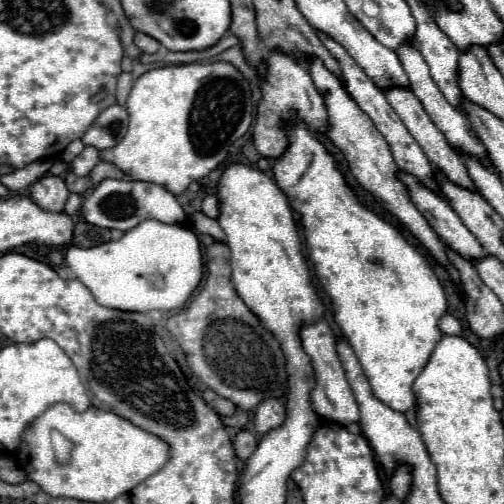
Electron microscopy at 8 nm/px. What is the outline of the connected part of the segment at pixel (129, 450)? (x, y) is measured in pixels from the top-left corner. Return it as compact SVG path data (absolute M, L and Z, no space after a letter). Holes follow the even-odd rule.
M69 405L49 407L25 431L17 461L25 469L27 479L41 485L51 497L71 497L79 501L113 501L129 493L137 483L157 473L169 459L169 445L133 423L111 411L89 407L83 413L73 411ZM51 431L59 431L73 443L67 463L59 463L51 447Z

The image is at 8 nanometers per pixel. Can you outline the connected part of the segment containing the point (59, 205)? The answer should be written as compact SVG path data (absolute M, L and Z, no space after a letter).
M45 175L31 187L31 199L47 211L63 211L69 197L65 181L57 175Z

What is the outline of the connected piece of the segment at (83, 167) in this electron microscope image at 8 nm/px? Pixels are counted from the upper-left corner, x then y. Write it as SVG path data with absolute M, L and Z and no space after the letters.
M85 147L77 159L71 161L71 169L77 175L89 175L89 171L99 163L99 151L95 147Z

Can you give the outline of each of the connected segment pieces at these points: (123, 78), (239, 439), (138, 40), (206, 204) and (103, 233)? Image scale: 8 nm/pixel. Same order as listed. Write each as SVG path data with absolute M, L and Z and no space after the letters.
M121 73L119 81L117 81L117 103L125 105L131 87L133 87L133 77L129 73Z
M239 431L239 433L235 435L235 439L233 439L233 447L235 447L237 457L239 457L241 461L245 461L245 459L249 459L249 455L255 451L257 439L255 439L255 435L249 433L249 431Z
M135 33L135 45L143 51L143 53L157 53L159 51L159 41L155 41L153 37L145 35L145 33Z
M207 195L201 203L201 211L211 217L211 219L217 219L219 217L219 199L217 195Z
M79 221L75 225L73 231L73 243L77 247L95 247L101 243L107 243L111 239L111 231L109 229L101 229L101 227L93 227L85 221Z

